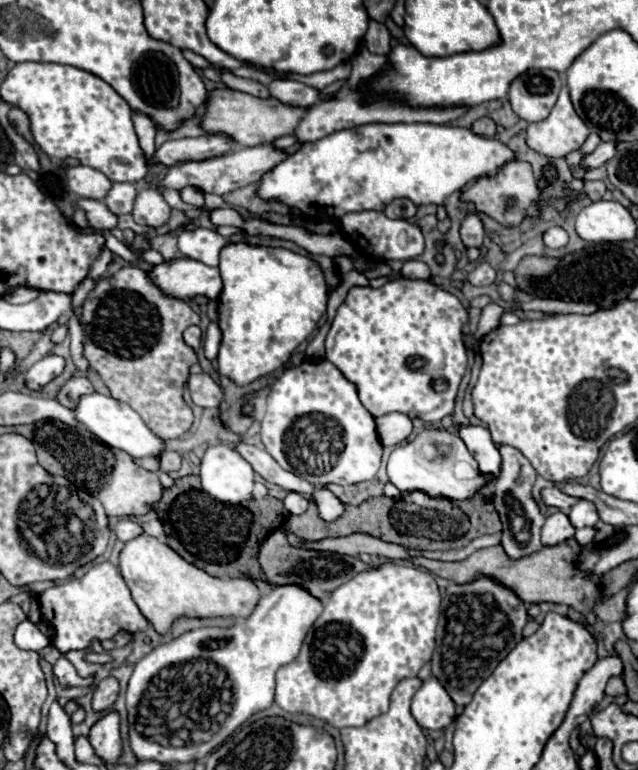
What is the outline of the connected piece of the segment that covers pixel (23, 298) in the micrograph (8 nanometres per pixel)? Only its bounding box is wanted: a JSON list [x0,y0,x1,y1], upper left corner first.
[2,289,40,303]

